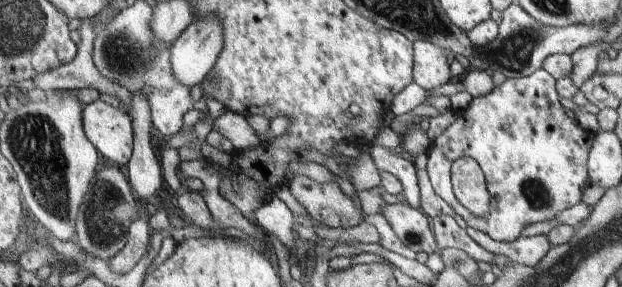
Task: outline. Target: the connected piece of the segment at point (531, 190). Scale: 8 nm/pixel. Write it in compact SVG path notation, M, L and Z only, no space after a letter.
M542 67L525 77L506 78L492 92L473 97L470 105L458 112L458 123L452 124L441 137L432 142L429 149L427 169L436 192L454 207L458 215L461 207L452 190L453 164L462 157L477 160L487 178L487 187L492 196L489 215L482 218L463 216L463 220L475 229L488 234L498 241L512 242L520 237L522 228L534 222L553 219L556 214L578 204L582 188L586 184L586 154L593 144L595 135L582 130L574 120L570 120L558 104L554 90L554 79Z

